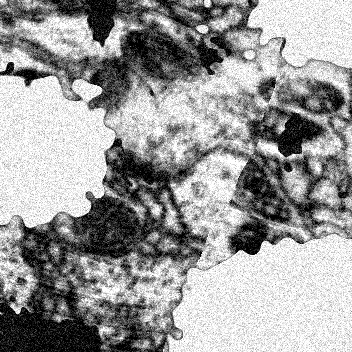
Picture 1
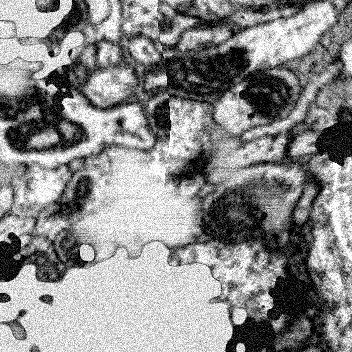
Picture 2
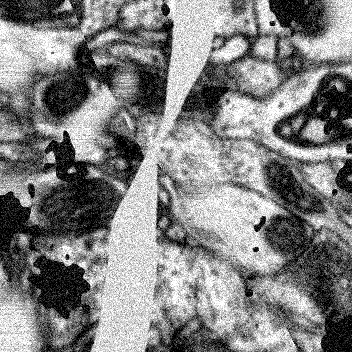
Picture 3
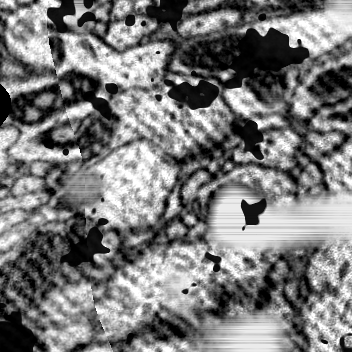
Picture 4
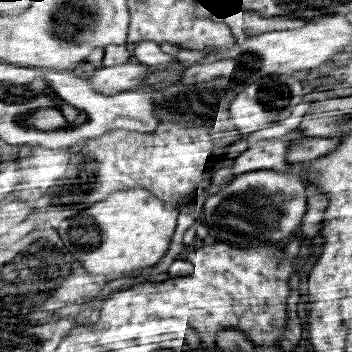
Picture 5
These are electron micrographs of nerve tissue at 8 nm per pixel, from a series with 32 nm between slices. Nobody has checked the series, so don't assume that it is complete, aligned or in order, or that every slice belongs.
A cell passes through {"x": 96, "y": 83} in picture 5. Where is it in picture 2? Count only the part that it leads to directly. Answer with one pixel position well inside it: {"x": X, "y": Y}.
{"x": 106, "y": 89}

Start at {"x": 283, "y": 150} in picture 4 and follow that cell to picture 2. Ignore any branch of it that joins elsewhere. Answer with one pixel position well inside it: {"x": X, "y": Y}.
{"x": 262, "y": 150}

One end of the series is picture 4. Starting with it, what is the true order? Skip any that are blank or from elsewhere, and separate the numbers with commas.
4, 1, 3, 5, 2

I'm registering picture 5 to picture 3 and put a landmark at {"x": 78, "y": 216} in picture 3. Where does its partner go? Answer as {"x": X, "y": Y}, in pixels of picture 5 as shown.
{"x": 242, "y": 229}

